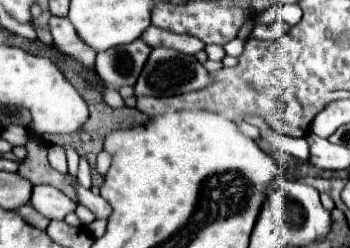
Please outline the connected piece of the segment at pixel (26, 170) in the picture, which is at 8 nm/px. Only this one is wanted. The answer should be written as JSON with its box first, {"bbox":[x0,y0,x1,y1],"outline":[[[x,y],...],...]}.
{"bbox":[19,138,77,202],"outline":[[[31,138],[25,144],[25,148],[27,148],[27,158],[19,166],[19,176],[25,176],[33,186],[35,184],[51,184],[51,186],[59,188],[63,194],[67,194],[73,202],[77,202],[77,198],[75,198],[77,180],[73,176],[61,174],[49,166],[47,148],[35,138]]]}

